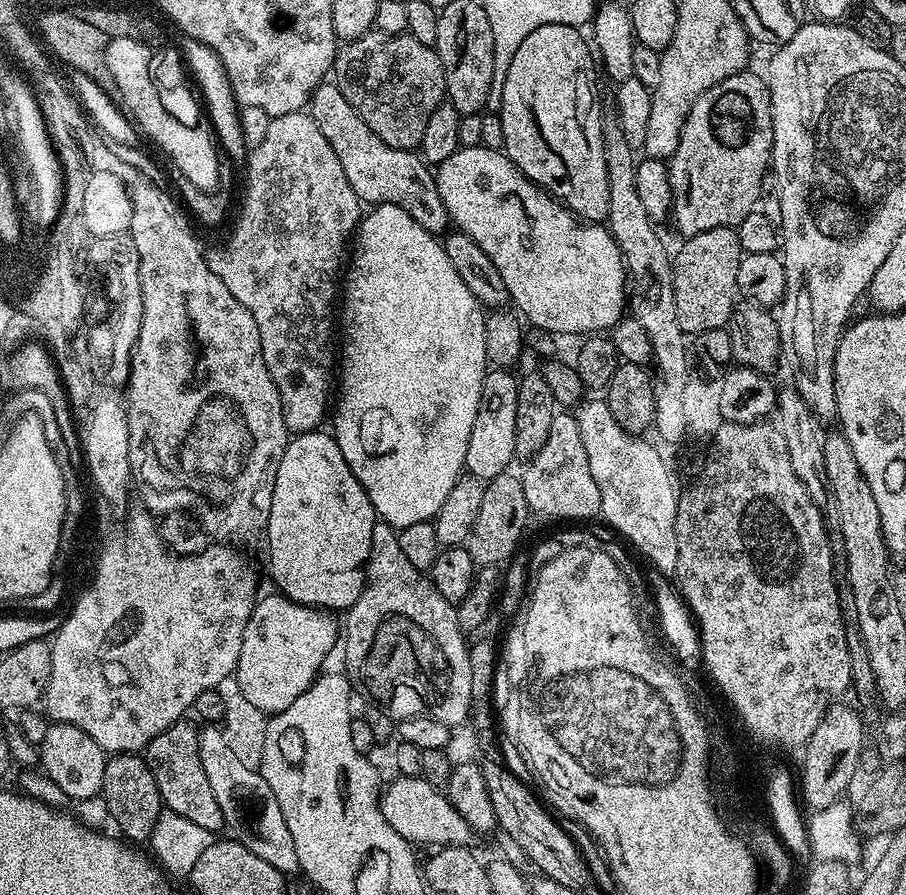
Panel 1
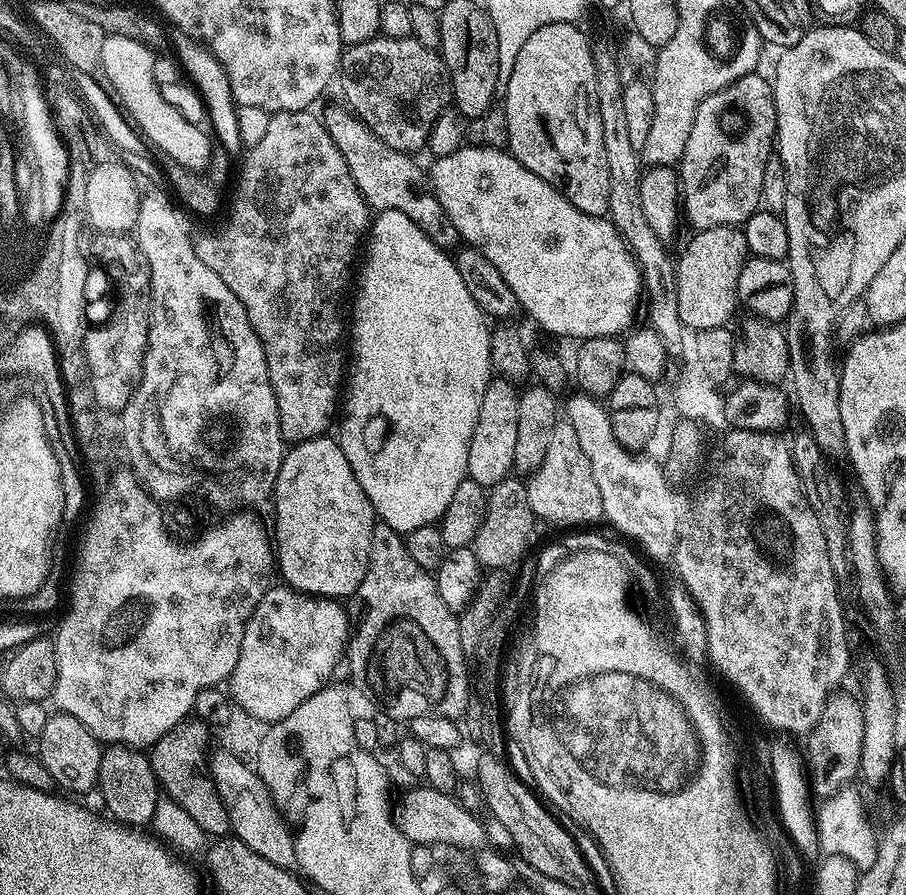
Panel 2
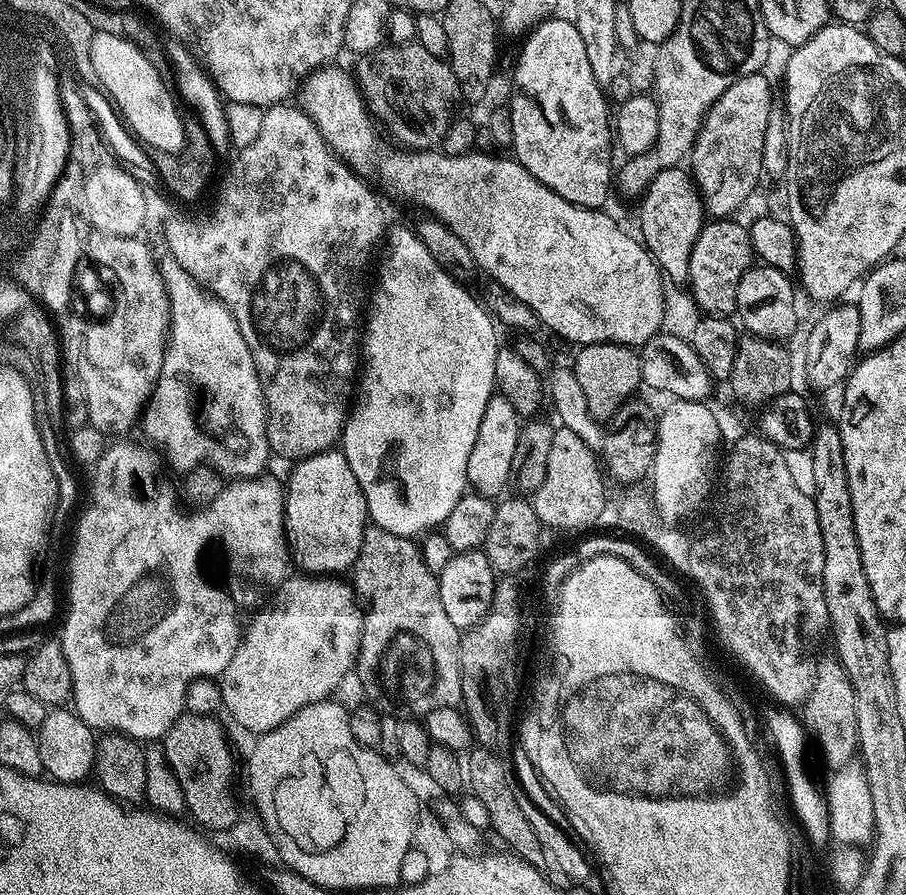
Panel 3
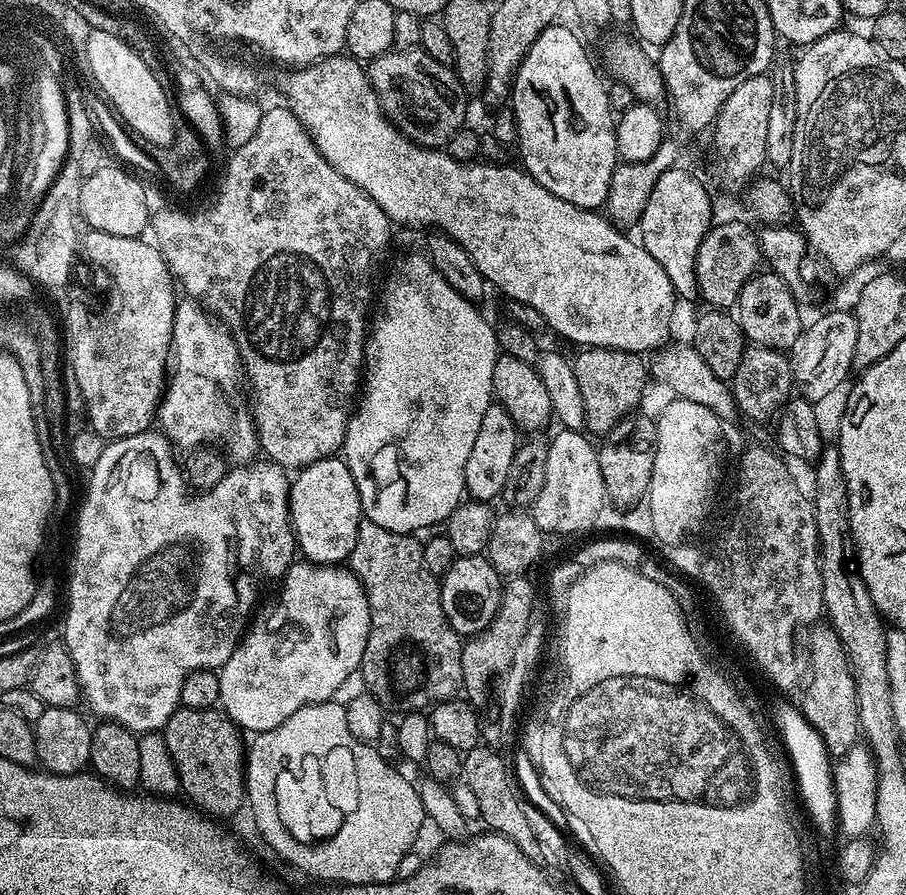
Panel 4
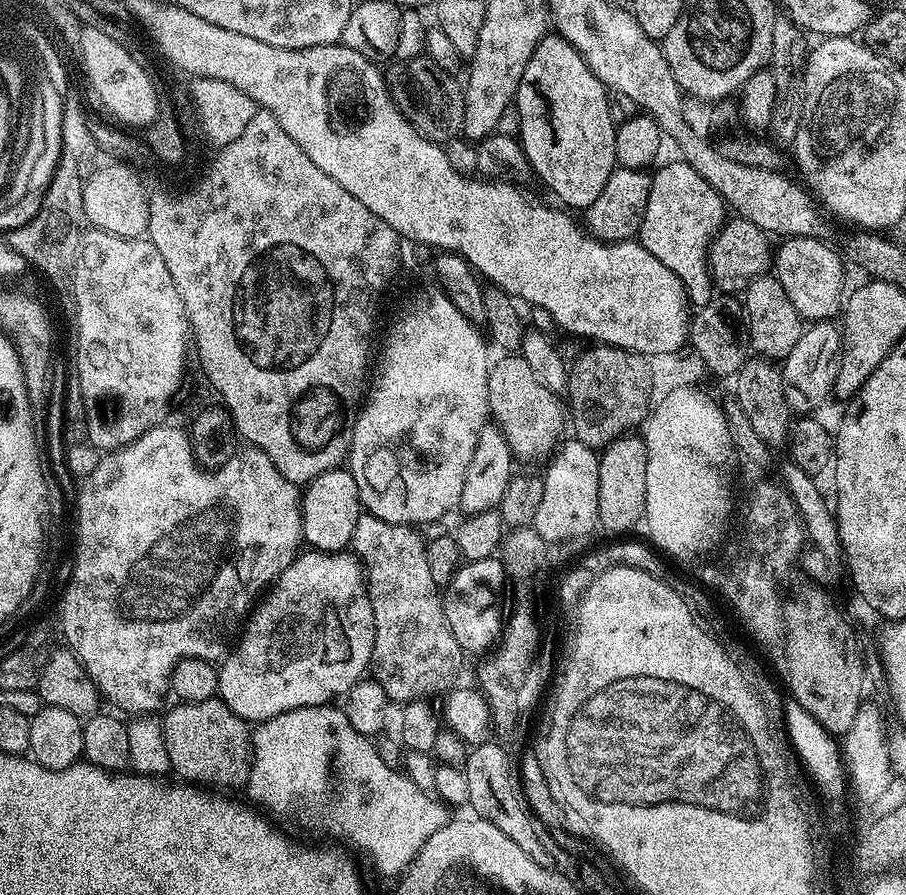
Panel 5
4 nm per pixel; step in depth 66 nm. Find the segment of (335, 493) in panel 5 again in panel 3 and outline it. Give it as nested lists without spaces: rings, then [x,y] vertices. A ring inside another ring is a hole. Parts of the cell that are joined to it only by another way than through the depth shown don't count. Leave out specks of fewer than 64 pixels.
[[[329,450],[306,456],[303,460],[295,461],[291,467],[292,473],[284,488],[284,532],[288,536],[291,563],[295,567],[297,564],[301,573],[319,578],[347,573],[355,565],[362,550],[364,529],[370,524],[366,498],[362,494],[362,486],[358,486],[358,478],[354,478],[354,470],[350,470],[350,462],[346,462],[343,451]]]

